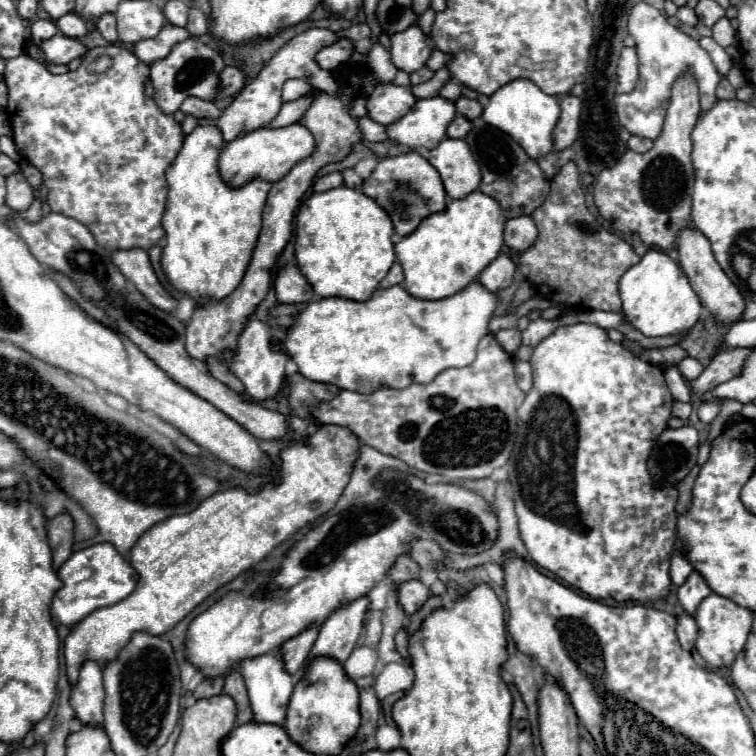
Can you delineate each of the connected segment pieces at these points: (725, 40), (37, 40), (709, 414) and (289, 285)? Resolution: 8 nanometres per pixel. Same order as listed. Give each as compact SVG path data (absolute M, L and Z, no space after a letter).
M720 18L714 26L712 26L712 38L722 46L730 46L736 42L736 30L730 26L728 18Z
M36 20L32 24L32 42L34 44L42 44L44 40L52 38L54 34L58 34L58 28L52 20Z
M704 402L700 408L698 408L698 416L704 424L712 424L712 420L716 418L716 414L720 412L720 404L718 402Z
M286 266L278 272L274 280L274 290L278 302L282 304L302 304L302 302L310 302L312 298L312 286L298 272L296 266Z

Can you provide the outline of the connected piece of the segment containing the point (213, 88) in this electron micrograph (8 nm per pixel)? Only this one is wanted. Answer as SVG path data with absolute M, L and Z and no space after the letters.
M188 38L178 42L172 52L154 64L150 64L150 80L154 86L154 102L164 114L174 114L180 110L180 104L188 96L198 96L206 100L214 100L220 92L218 88L218 74L224 68L224 60L220 52L210 48L208 44L200 42L198 38Z

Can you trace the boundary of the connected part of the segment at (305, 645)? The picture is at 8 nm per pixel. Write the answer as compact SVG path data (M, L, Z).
M310 624L304 632L300 632L298 636L294 636L290 640L286 640L280 646L286 670L290 674L298 674L304 668L304 664L306 664L306 660L310 656L310 650L312 650L312 646L314 646L314 642L318 638L318 630L320 630L318 624Z

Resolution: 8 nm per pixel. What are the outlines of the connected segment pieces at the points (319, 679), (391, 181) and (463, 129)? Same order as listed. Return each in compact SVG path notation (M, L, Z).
M318 656L308 662L294 686L284 728L288 736L312 754L340 754L344 744L360 726L358 686L346 676L344 666L330 656Z
M416 152L400 154L400 156L388 156L378 162L370 178L364 180L362 192L370 198L374 198L392 218L394 230L400 236L408 236L410 232L416 230L416 226L430 214L440 212L446 206L446 192L440 180L440 174L432 164L422 158Z
M456 116L454 120L452 120L452 124L448 126L448 138L464 138L468 132L470 132L470 128L472 128L472 122L468 120L468 118L464 118L464 116Z

